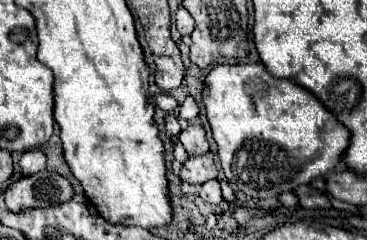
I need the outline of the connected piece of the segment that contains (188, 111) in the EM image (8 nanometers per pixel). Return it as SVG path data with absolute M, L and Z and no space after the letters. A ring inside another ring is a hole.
M187 97L187 99L181 103L181 113L179 113L179 117L185 119L185 121L193 121L197 115L199 115L199 107L197 107L195 99L193 99L193 97Z

